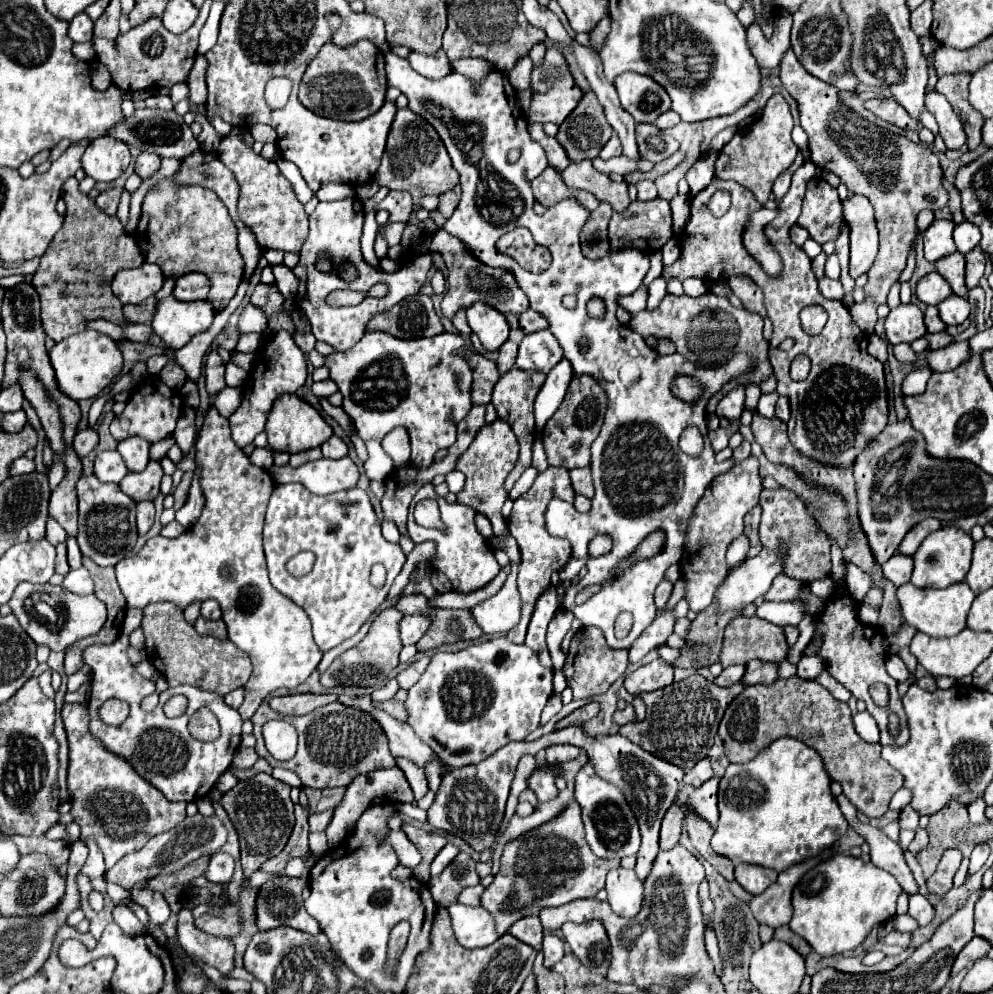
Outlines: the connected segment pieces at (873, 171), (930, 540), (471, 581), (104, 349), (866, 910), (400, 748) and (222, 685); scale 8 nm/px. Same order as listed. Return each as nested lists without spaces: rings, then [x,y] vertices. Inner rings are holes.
[[[792,48],[784,52],[780,62],[780,80],[790,96],[798,102],[800,126],[810,138],[810,160],[816,166],[840,176],[850,192],[866,196],[874,206],[880,230],[880,250],[872,268],[868,270],[864,302],[850,306],[852,320],[860,326],[860,330],[872,332],[878,304],[886,302],[890,286],[906,268],[908,250],[918,234],[918,212],[926,208],[938,210],[948,204],[948,192],[942,188],[940,162],[930,148],[914,144],[906,136],[886,132],[846,108],[838,100],[838,90],[834,86],[828,86],[804,72],[804,66],[798,64]]]
[[[942,526],[940,530],[926,536],[924,542],[920,544],[918,552],[912,556],[914,572],[912,572],[910,582],[918,588],[944,588],[944,586],[962,582],[970,568],[972,548],[974,548],[974,542],[972,542],[970,534],[966,534],[964,530],[960,530],[956,526]]]
[[[432,482],[426,483],[416,492],[416,496],[414,496],[412,504],[410,504],[410,514],[408,514],[408,532],[410,532],[410,538],[412,538],[416,544],[424,542],[424,540],[434,540],[434,542],[436,542],[438,564],[432,564],[432,568],[446,572],[448,578],[450,578],[450,582],[454,584],[454,588],[460,590],[460,592],[472,592],[472,590],[476,590],[476,588],[482,588],[482,586],[488,584],[492,578],[496,578],[498,572],[502,570],[500,564],[498,564],[496,558],[494,558],[494,552],[492,552],[490,542],[476,530],[474,516],[476,516],[476,510],[474,510],[474,508],[462,506],[462,504],[458,502],[448,503],[444,497],[441,498],[438,496],[435,493]],[[427,498],[435,499],[439,503],[440,518],[442,518],[442,522],[446,524],[446,530],[422,528],[422,526],[416,524],[416,520],[414,520],[414,506],[416,506],[416,502]]]
[[[82,330],[58,342],[50,350],[50,362],[56,370],[58,388],[76,402],[84,398],[96,398],[112,382],[112,378],[116,378],[122,372],[120,348],[110,336],[100,334],[96,330]]]
[[[836,854],[830,860],[806,872],[798,882],[798,886],[794,888],[794,894],[792,894],[794,916],[790,920],[790,928],[796,934],[800,934],[812,946],[812,950],[818,952],[820,956],[834,956],[838,952],[848,952],[858,948],[876,924],[884,924],[896,914],[896,898],[900,892],[902,888],[890,872],[876,868],[872,862],[862,862],[862,858]]]
[[[340,696],[338,698],[342,704],[346,706],[354,706],[354,708],[360,708],[364,712],[370,712],[378,722],[380,726],[384,728],[386,736],[388,736],[388,742],[390,742],[390,752],[394,758],[408,758],[412,760],[416,766],[424,768],[424,764],[428,764],[428,760],[436,760],[438,756],[412,732],[412,728],[402,722],[402,720],[396,720],[392,716],[388,716],[386,712],[380,712],[372,706],[372,700],[370,696],[364,696],[364,698],[348,698],[348,696]]]
[[[170,602],[148,604],[144,608],[142,630],[146,636],[148,662],[164,676],[168,686],[190,684],[206,692],[216,692],[226,696],[228,692],[244,686],[252,674],[250,658],[240,652],[230,640],[216,640],[212,636],[200,636],[194,626],[190,626],[182,610]]]

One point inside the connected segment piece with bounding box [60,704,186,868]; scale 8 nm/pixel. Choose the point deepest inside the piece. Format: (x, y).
(114, 806)

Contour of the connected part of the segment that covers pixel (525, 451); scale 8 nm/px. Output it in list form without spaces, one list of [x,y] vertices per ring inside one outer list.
[[[512,368],[510,372],[506,372],[494,386],[494,392],[492,392],[492,404],[496,408],[496,414],[498,418],[506,420],[516,438],[518,438],[518,444],[520,444],[520,458],[514,466],[514,470],[508,474],[506,482],[504,482],[504,488],[506,492],[512,490],[514,482],[522,476],[522,472],[532,464],[532,442],[534,442],[534,430],[536,430],[536,424],[534,424],[534,398],[540,390],[540,386],[544,384],[546,380],[546,374],[540,374],[540,372],[526,372],[526,370],[520,370],[520,368]]]

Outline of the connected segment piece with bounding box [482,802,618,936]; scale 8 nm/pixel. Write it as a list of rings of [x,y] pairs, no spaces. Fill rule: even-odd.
[[[572,802],[552,822],[506,844],[502,866],[494,876],[494,882],[482,894],[482,906],[500,922],[496,934],[502,936],[516,920],[534,914],[538,916],[542,908],[562,906],[578,898],[594,898],[598,890],[604,888],[606,874],[612,868],[618,868],[618,860],[600,860],[588,848],[580,806]]]

